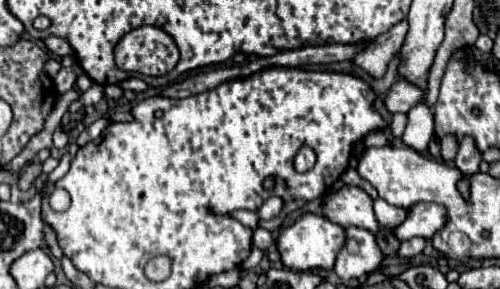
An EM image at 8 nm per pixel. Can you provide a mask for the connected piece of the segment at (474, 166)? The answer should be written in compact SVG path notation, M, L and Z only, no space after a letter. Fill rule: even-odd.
M462 137L458 153L456 153L456 167L464 171L464 179L460 181L460 191L462 195L468 195L468 175L474 175L478 171L478 165L482 161L482 153L478 151L476 143L472 137Z

